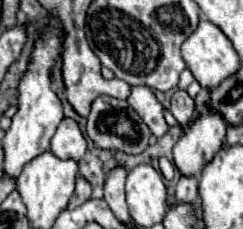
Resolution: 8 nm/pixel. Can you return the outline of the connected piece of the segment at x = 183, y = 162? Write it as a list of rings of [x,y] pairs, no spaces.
[[[201,90],[195,96],[191,126],[173,146],[173,158],[181,174],[199,174],[223,146],[227,122],[223,122],[223,116],[217,110],[211,110],[209,94],[209,90]]]

